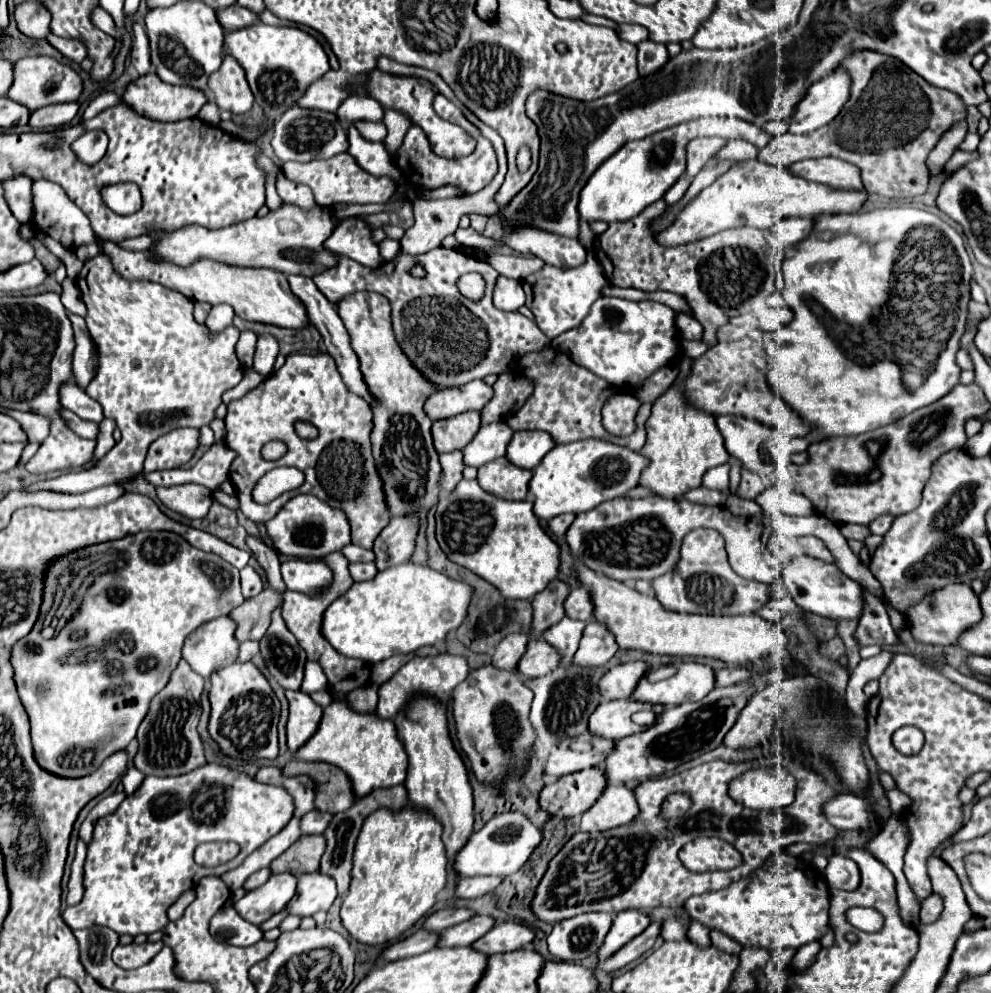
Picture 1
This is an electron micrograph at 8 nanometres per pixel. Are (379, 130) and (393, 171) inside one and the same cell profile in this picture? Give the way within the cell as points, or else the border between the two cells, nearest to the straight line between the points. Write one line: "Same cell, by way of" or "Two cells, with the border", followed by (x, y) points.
Two cells, with the border (354, 125), (357, 127), (357, 130), (361, 133), (361, 136), (365, 140), (368, 140), (369, 142), (384, 143)

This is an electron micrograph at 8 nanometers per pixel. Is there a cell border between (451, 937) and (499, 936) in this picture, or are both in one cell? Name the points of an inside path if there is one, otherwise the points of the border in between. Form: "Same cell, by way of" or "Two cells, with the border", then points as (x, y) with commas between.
Two cells, with the border (472, 946), (477, 940), (483, 938), (483, 936), (485, 936), (487, 932), (490, 932), (498, 923)

